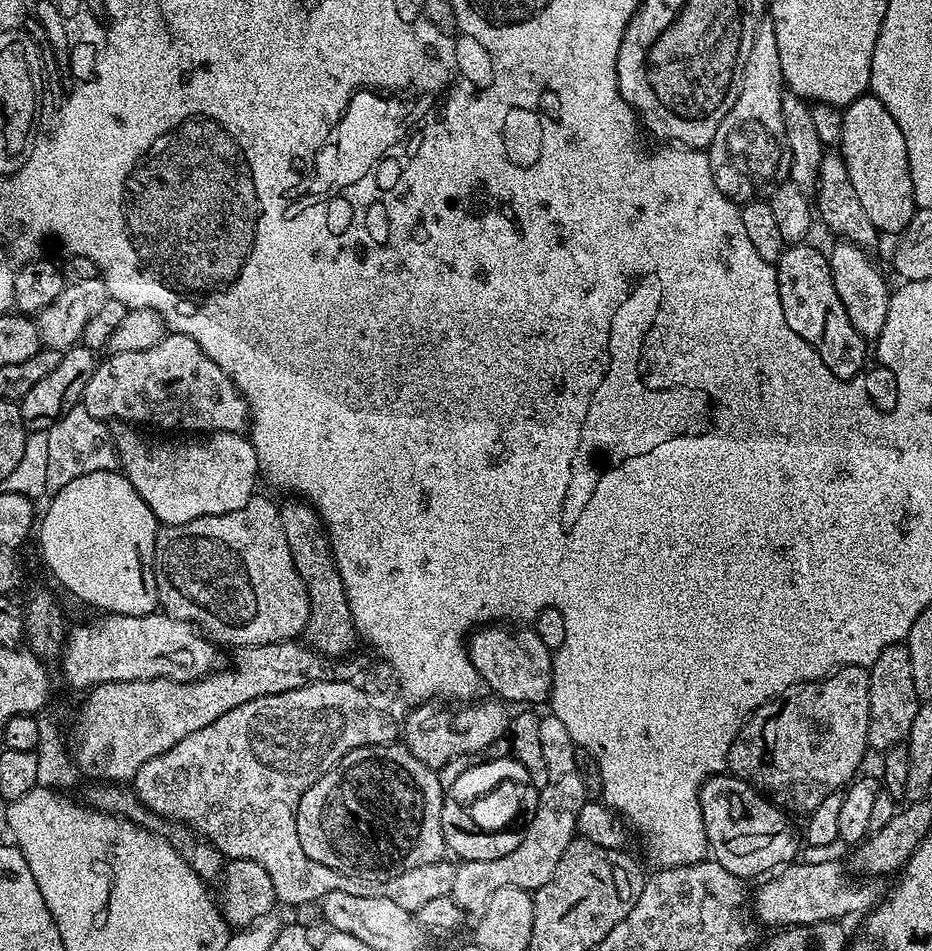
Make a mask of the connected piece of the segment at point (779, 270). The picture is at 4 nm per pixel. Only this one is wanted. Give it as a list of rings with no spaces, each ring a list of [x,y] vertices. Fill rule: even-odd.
[[[805,242],[785,247],[775,263],[782,314],[786,314],[790,330],[814,346],[818,358],[826,362],[828,375],[850,380],[865,371],[869,363],[868,354],[870,358],[870,344],[858,334],[858,330],[854,330],[854,326],[850,326],[850,314],[846,314],[842,298],[838,298],[838,290],[834,290],[834,278],[830,278],[827,255],[810,245]]]

